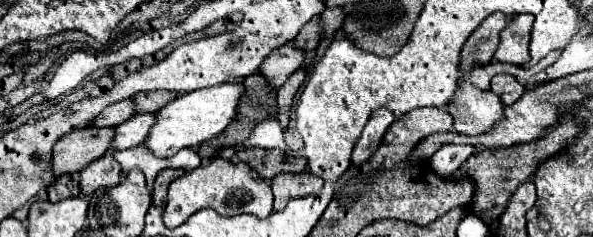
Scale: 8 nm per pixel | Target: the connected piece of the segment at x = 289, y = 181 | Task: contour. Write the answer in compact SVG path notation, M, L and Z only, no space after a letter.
M308 171L302 173L284 173L272 179L274 191L274 211L282 211L290 199L306 197L320 191L324 181Z

